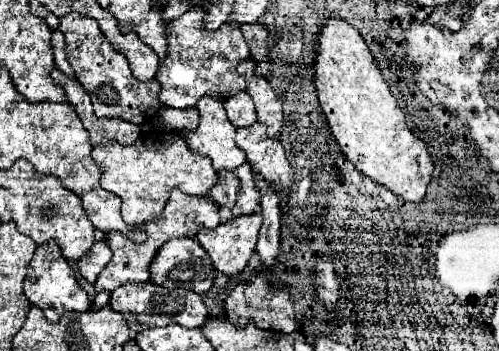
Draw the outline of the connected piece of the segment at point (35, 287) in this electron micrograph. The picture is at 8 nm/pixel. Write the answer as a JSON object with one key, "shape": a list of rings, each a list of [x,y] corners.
{"shape":[[[56,241],[38,245],[38,249],[28,265],[28,275],[24,279],[24,295],[32,305],[36,305],[44,311],[44,315],[50,323],[56,323],[66,311],[88,311],[90,309],[90,299],[88,299],[86,291],[78,285],[74,269],[62,257]]]}

